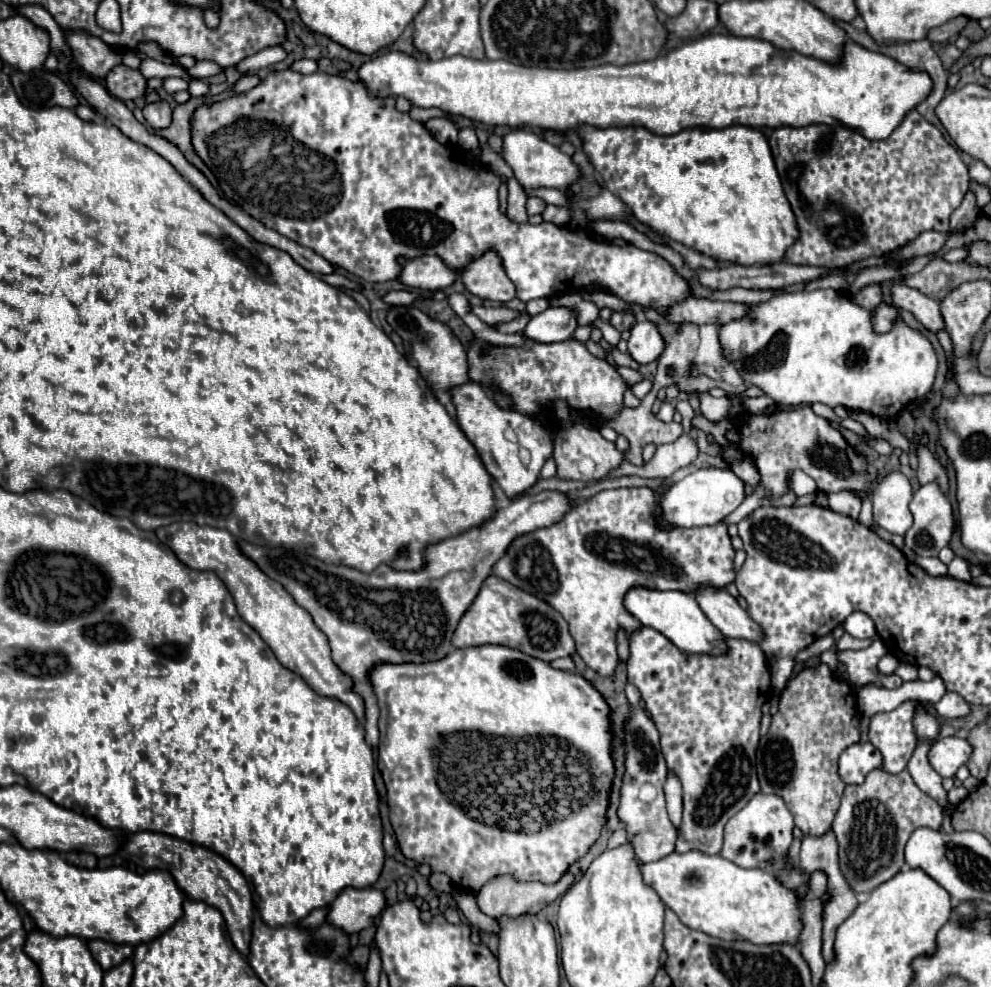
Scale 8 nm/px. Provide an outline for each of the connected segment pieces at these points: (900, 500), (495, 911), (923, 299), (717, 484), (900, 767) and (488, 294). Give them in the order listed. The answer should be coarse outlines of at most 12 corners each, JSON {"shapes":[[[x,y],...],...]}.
{"shapes":[[[902,473],[874,489],[874,519],[890,533],[912,527],[912,489]],[[500,875],[486,883],[478,907],[490,917],[540,913],[574,881],[520,883]],[[894,283],[894,305],[910,311],[928,331],[944,327],[934,299]],[[696,469],[660,495],[660,527],[716,525],[742,501],[730,469]],[[910,699],[870,717],[868,741],[882,769],[906,769],[916,745],[914,715],[928,703]],[[494,251],[472,261],[462,283],[480,299],[516,297]]]}

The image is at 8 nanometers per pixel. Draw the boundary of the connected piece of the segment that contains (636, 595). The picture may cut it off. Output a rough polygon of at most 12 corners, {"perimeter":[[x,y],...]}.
{"perimeter":[[632,587],[624,607],[684,653],[720,655],[722,633],[684,591]]}

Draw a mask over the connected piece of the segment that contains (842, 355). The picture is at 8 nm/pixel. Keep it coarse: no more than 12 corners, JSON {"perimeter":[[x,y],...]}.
{"perimeter":[[836,289],[720,327],[778,405],[892,419],[932,389],[932,343]]}

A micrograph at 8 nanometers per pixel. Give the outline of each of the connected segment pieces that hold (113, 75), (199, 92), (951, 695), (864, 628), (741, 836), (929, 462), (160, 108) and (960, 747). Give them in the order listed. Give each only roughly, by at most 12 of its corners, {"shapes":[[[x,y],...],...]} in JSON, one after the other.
{"shapes":[[[126,65],[108,73],[108,91],[120,101],[146,95],[142,73]],[[190,77],[190,95],[204,97],[208,93],[208,83]],[[946,691],[932,709],[940,719],[962,719],[972,711],[962,695]],[[858,611],[842,627],[858,639],[876,635],[874,621]],[[754,795],[724,829],[722,857],[768,869],[792,843],[778,795]],[[918,445],[920,485],[938,483],[948,491],[948,477],[928,447]],[[168,101],[148,103],[144,117],[152,129],[172,123]],[[946,737],[932,743],[928,761],[942,777],[954,777],[968,761],[966,739]]]}

